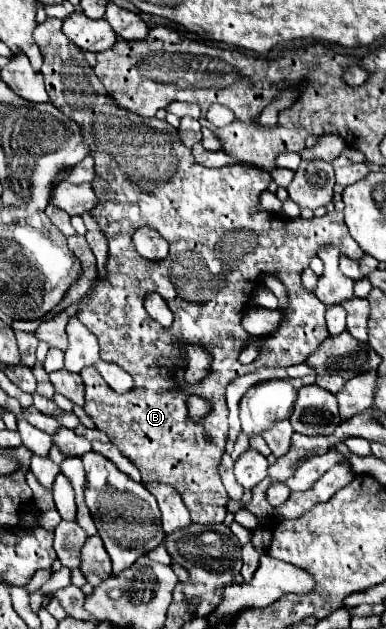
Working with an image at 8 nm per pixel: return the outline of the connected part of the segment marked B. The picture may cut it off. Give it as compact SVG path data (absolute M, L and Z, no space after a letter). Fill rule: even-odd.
M47 17L43 23L39 23L39 25L35 27L33 39L35 39L35 43L37 43L37 47L41 49L41 55L43 55L41 73L43 73L43 77L45 77L45 87L47 87L47 93L49 93L49 97L51 97L51 103L53 103L57 109L61 109L61 113L65 113L69 119L77 121L79 129L83 131L85 145L89 145L89 149L91 149L91 157L93 157L93 161L95 161L95 179L91 181L91 185L93 185L93 189L97 189L97 199L99 199L99 203L95 205L95 209L93 209L91 213L93 213L95 221L101 225L101 231L105 233L105 239L109 241L109 257L107 257L107 265L105 265L105 277L97 277L97 279L93 281L91 291L79 301L79 313L77 313L77 317L79 317L79 321L81 321L91 333L97 335L97 339L99 339L99 349L101 349L101 359L103 359L103 361L109 361L109 363L117 363L117 365L123 367L123 369L133 377L133 381L135 381L135 385L133 385L133 389L131 389L129 393L117 395L117 393L111 391L111 387L109 387L107 383L103 383L103 377L97 373L95 367L85 367L85 369L81 371L81 379L83 379L83 383L85 383L85 411L87 411L87 415L93 419L95 427L101 429L101 431L105 431L105 433L109 435L111 443L115 443L115 445L119 447L119 451L141 471L141 477L143 477L143 483L145 483L145 485L157 481L157 483L165 483L165 485L175 487L175 489L179 491L179 495L183 497L185 505L189 507L193 523L199 523L199 525L219 525L219 523L223 523L223 519L225 519L225 515L227 515L225 505L227 505L227 501L229 501L229 495L225 493L225 487L221 485L221 477L219 477L219 461L221 461L221 455L223 455L225 443L227 443L227 403L225 403L225 387L227 387L227 383L233 381L233 379L239 377L239 375L257 371L259 367L289 367L289 365L303 363L303 361L329 337L329 331L327 331L327 325L325 325L325 305L323 305L313 293L307 293L307 291L301 287L301 281L299 281L301 271L303 271L305 267L309 267L309 261L317 255L317 251L319 251L321 247L327 247L327 245L335 245L335 247L341 251L341 255L345 255L345 257L349 257L349 259L353 259L353 261L359 261L365 253L363 253L363 249L353 241L353 237L349 237L349 231L347 231L347 225L345 225L345 221L343 221L343 213L341 213L341 211L333 211L333 213L327 213L327 215L323 215L323 217L313 217L313 219L299 219L299 221L289 221L288 218L283 218L279 221L279 219L273 217L271 213L259 211L259 209L257 209L259 195L261 195L261 191L267 189L267 185L271 183L271 175L269 175L267 171L263 171L263 169L259 169L259 167L237 165L237 163L235 163L235 165L227 165L227 167L219 167L219 169L201 167L201 165L193 159L191 149L187 149L187 147L181 143L177 129L175 129L175 127L169 127L167 121L161 121L161 119L157 119L157 117L153 117L153 119L139 117L139 115L135 115L135 113L131 113L131 111L125 111L125 109L121 109L121 113L115 115L115 103L113 103L113 101L109 101L109 105L105 105L105 113L97 113L97 109L95 109L95 113L89 115L89 101L83 101L83 105L73 105L73 109L69 109L69 97L65 97L65 89L69 89L69 85L73 85L73 53L83 53L83 51L63 35L61 23L63 23L61 19ZM149 141L165 141L165 145L169 145L169 149L173 149L173 157L177 157L177 169L173 169L173 173L169 173L169 177L165 177L165 181L141 181L141 177L133 177L133 173L129 173L129 169L141 169L141 165L145 165L145 161L149 161ZM141 225L153 227L155 231L159 231L159 233L171 243L171 253L163 259L163 263L159 263L159 261L153 261L153 263L151 263L151 261L143 259L143 257L137 253L131 235L133 235L135 229L141 227ZM263 275L273 275L273 277L279 277L279 279L281 279L281 283L287 287L289 307L281 311L281 313L283 313L283 321L281 321L281 325L277 327L277 331L273 331L273 333L269 333L269 335L265 335L265 337L249 337L249 333L245 333L245 329L243 329L243 325L241 325L241 311L243 311L245 305L251 301L255 289L259 287L259 285L257 285L257 279L261 279ZM149 293L159 293L159 295L167 301L169 309L173 311L175 321L173 321L173 325L171 325L169 329L163 329L159 323L155 323L155 321L145 313L145 309L143 309L143 299L145 299L145 295L149 295ZM253 341L259 341L259 345L261 345L259 357L255 359L255 363L251 363L251 365L241 365L241 363L237 363L239 351L241 351L243 347L247 347L249 343L253 343ZM185 345L203 347L203 349L211 355L211 371L209 371L209 375L207 375L205 379L201 379L199 383L187 383L187 381L183 381L183 377L181 377L181 375L185 373L185 363L183 363L183 347L185 347ZM189 395L207 397L207 399L213 403L213 411L211 411L205 419L193 421L193 419L187 415L187 405L185 405L185 401L187 401Z

